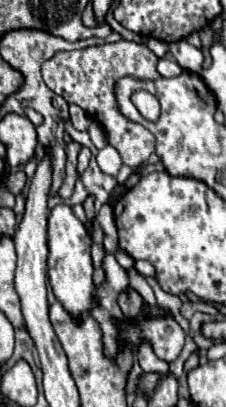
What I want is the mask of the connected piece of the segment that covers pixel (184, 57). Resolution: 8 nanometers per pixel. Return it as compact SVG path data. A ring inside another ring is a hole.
M186 39L170 43L170 53L174 55L174 59L176 59L184 69L188 69L188 71L192 71L192 73L200 73L200 71L202 71L204 55L202 55L200 49L196 49L194 45L190 45Z

